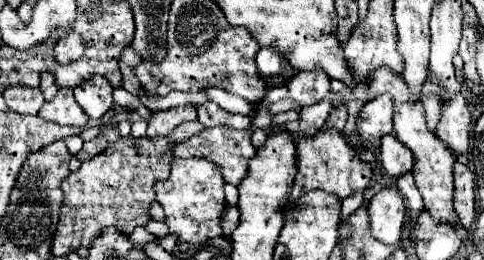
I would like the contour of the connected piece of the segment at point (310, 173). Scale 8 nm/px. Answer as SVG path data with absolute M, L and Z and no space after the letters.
M335 129L321 131L315 137L311 137L311 141L299 141L297 145L297 175L293 183L293 193L285 209L293 211L299 197L307 191L321 189L321 191L337 195L339 199L347 199L353 193L363 193L371 183L371 175L373 175L371 165L355 157L355 151L347 145L341 133L337 133Z

